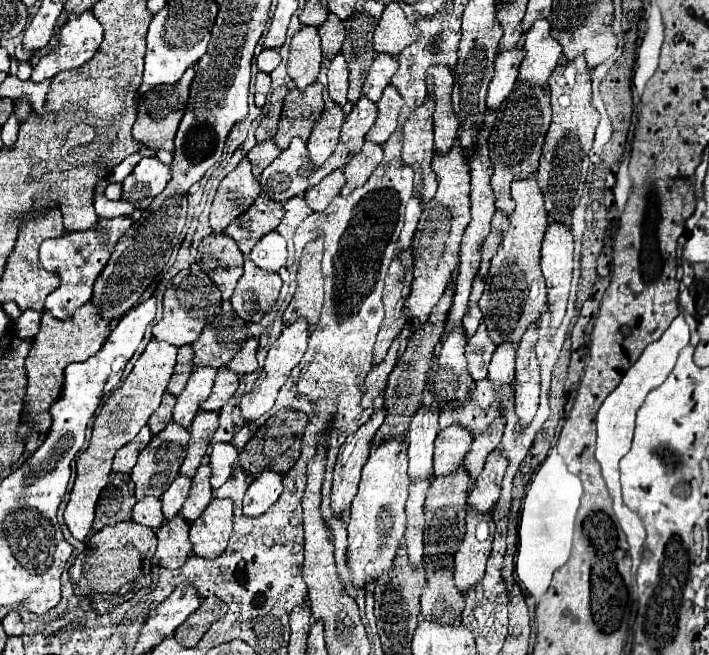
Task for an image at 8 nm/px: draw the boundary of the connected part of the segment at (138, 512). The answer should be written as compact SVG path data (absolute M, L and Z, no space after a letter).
M146 497L140 499L134 505L134 515L132 521L146 525L150 529L158 529L164 523L164 515L162 515L162 501L158 497Z

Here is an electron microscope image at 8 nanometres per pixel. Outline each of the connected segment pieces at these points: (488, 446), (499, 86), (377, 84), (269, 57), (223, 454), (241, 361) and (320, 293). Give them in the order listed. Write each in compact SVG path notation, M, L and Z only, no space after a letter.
M498 413L494 423L488 427L488 431L472 441L472 447L470 447L470 451L466 453L466 459L464 459L466 471L470 473L472 479L476 479L480 475L488 453L492 453L500 445L500 439L502 439L502 433L504 433L504 425L506 425L506 419L504 419L502 413Z
M514 47L514 49L506 49L506 51L498 53L494 77L488 87L488 99L486 99L490 109L496 109L512 91L514 81L518 77L518 67L522 63L522 57L524 57L522 47Z
M378 55L368 71L368 77L362 87L362 95L366 95L372 103L378 103L386 85L390 85L392 75L398 71L398 61L392 55Z
M262 49L262 53L256 59L256 65L258 65L258 71L272 73L280 65L280 61L282 61L282 57L280 57L278 49Z
M218 443L212 447L212 453L210 453L210 469L212 469L210 485L212 485L212 489L218 489L228 481L236 459L238 459L238 451L230 443Z
M250 337L244 345L244 349L226 365L230 371L234 373L252 373L256 371L258 367L258 361L256 361L256 347L258 347L258 337Z
M322 239L310 241L300 257L298 267L298 287L296 293L284 311L284 323L294 323L296 319L306 319L310 327L316 327L320 321L320 309L324 301L324 285L322 285Z

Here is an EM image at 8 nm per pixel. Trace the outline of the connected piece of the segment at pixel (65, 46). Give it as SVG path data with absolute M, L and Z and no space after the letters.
M92 11L70 15L58 31L58 45L50 49L32 71L32 81L52 79L60 71L68 71L84 65L94 57L102 43L102 25L94 21Z

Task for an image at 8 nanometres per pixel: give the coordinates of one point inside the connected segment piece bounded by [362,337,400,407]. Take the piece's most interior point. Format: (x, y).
(376, 381)

